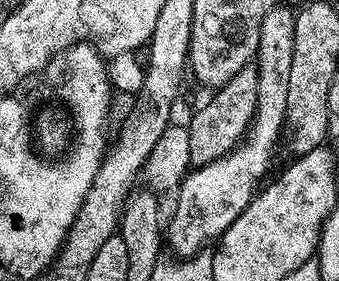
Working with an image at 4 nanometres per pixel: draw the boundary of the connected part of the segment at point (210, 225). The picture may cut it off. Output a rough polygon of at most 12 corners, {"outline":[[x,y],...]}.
{"outline":[[267,78],[244,140],[180,182],[167,244],[184,259],[252,202],[281,140],[287,99]]}

